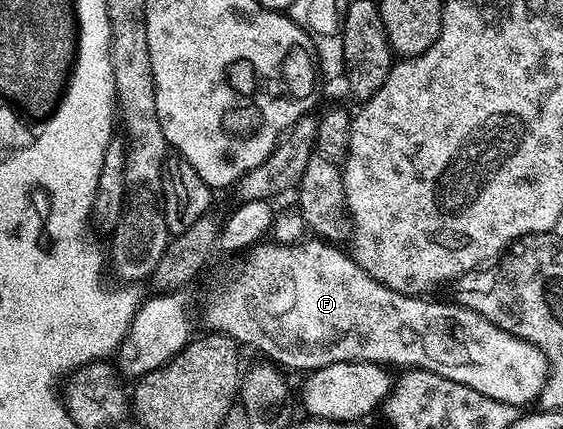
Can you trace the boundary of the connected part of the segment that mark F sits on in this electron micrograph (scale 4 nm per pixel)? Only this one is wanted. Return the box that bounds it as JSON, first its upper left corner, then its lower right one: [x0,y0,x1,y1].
[203,240,547,408]

